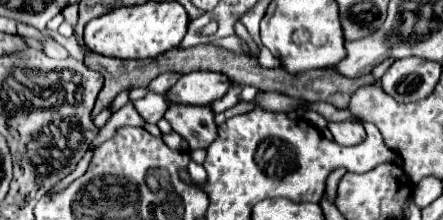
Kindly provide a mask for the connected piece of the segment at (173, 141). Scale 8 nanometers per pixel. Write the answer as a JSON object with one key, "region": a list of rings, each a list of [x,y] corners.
{"region":[[[172,132],[172,134],[164,134],[162,140],[164,140],[166,146],[170,146],[172,150],[188,150],[188,144],[186,144],[186,142],[182,140],[182,136],[176,134],[176,132]]]}

